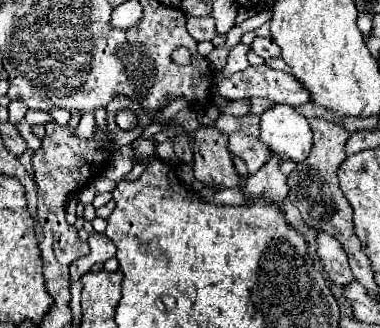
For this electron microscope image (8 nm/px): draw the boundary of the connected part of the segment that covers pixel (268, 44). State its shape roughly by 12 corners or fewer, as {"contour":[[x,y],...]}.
{"contour":[[255,37],[251,49],[263,59],[279,57],[271,37]]}

